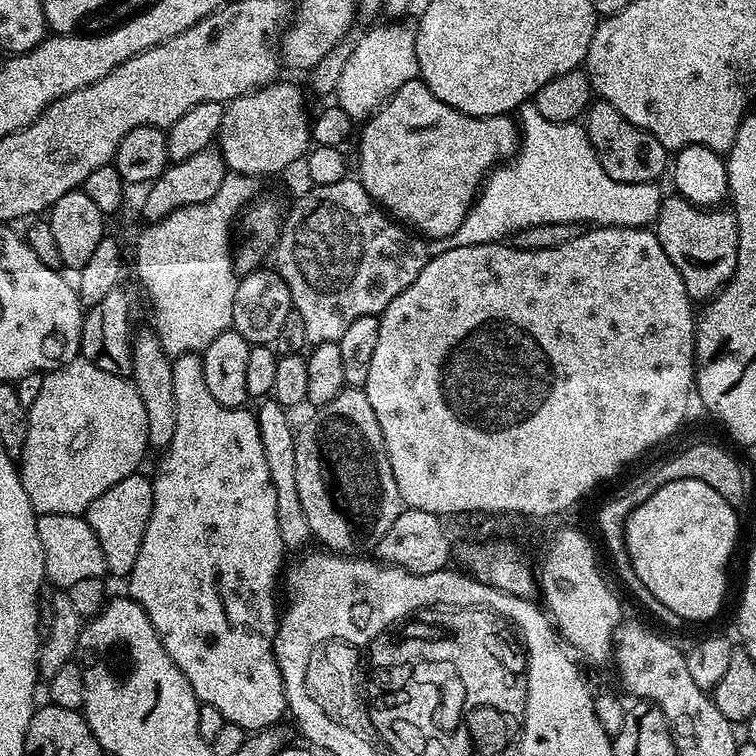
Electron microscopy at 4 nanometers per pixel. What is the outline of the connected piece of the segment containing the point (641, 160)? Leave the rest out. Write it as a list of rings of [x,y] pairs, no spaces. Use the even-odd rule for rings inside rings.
[[[599,98],[593,99],[588,106],[587,120],[586,131],[598,154],[598,162],[602,162],[602,170],[606,170],[606,174],[610,174],[614,182],[655,184],[661,179],[659,176],[664,171],[669,171],[669,149],[664,148],[662,142],[654,138],[654,134],[634,126],[634,122],[626,122],[626,118],[622,118],[622,114],[618,114],[618,110],[610,106],[610,102]]]

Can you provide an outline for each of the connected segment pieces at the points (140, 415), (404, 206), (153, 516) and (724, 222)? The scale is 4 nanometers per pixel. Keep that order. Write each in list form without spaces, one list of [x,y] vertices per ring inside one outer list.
[[[79,363],[65,364],[47,373],[42,382],[42,391],[38,394],[34,406],[28,409],[28,429],[26,442],[18,457],[20,481],[30,498],[30,506],[37,514],[70,514],[84,516],[90,502],[110,490],[122,478],[131,476],[141,467],[144,451],[150,445],[146,434],[146,406],[138,398],[135,390],[128,396],[87,396],[80,392]]]
[[[419,78],[408,81],[401,86],[394,95],[363,121],[362,126],[364,129],[361,132],[359,129],[358,132],[358,140],[360,136],[360,173],[358,173],[360,183],[364,185],[370,198],[376,201],[389,216],[403,222],[413,233],[419,234],[429,241],[446,238],[450,234],[454,234],[454,230],[458,230],[458,226],[462,226],[462,222],[468,211],[471,210],[472,203],[476,200],[484,181],[487,180],[489,172],[501,162],[507,161],[518,147],[518,124],[511,115],[471,116],[470,114],[462,114],[458,110],[454,110],[454,106],[446,106],[446,102],[442,102],[442,98],[434,98],[434,94]]]
[[[187,352],[172,361],[174,374],[174,402],[178,410],[178,426],[174,426],[174,438],[170,446],[163,449],[160,469],[151,477],[154,490],[154,510],[150,514],[150,522],[146,526],[146,534],[142,534],[142,550],[138,550],[138,562],[134,562],[134,570],[126,578],[127,595],[146,610],[146,618],[154,626],[166,654],[186,674],[186,682],[194,690],[196,699],[201,704],[215,706],[222,713],[222,718],[230,724],[242,726],[249,733],[255,734],[265,728],[281,723],[280,719],[288,712],[288,695],[282,682],[282,674],[278,670],[276,655],[272,643],[276,637],[278,623],[278,604],[276,608],[276,583],[281,583],[282,569],[285,567],[286,549],[282,542],[282,534],[278,534],[278,514],[276,513],[276,496],[274,482],[270,482],[270,466],[266,466],[266,454],[262,450],[260,427],[255,415],[247,407],[227,408],[214,399],[214,394],[206,386],[206,374],[202,370],[203,355]]]
[[[679,194],[665,195],[656,215],[654,231],[666,258],[674,262],[682,274],[689,298],[694,302],[708,302],[732,280],[738,262],[740,227],[732,210],[720,212],[711,207],[696,207]]]

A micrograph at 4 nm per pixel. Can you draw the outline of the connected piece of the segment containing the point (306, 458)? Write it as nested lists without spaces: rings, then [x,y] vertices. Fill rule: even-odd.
[[[345,387],[343,392],[334,398],[334,402],[326,402],[326,406],[315,409],[313,416],[304,424],[304,429],[296,432],[296,449],[294,450],[294,466],[298,481],[298,498],[302,502],[302,510],[306,513],[306,522],[310,522],[313,537],[321,540],[323,547],[333,554],[363,557],[375,553],[383,535],[394,525],[402,509],[402,501],[398,494],[398,482],[394,482],[394,470],[390,470],[390,458],[386,454],[386,442],[382,438],[382,426],[378,426],[378,418],[374,418],[374,409],[370,407],[370,398],[366,398],[363,388]]]

